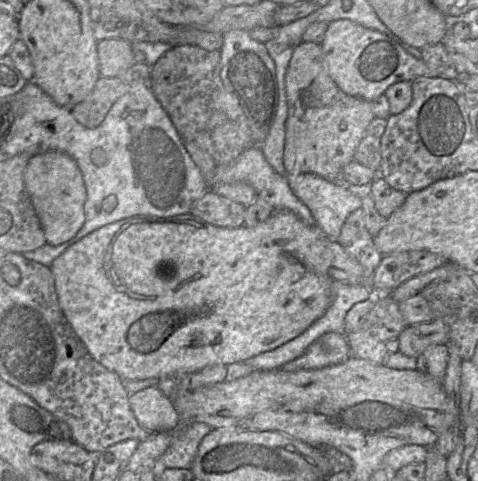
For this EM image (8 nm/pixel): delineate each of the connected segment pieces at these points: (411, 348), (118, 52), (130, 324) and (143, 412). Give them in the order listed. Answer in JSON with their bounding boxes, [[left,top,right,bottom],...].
[[397,319,449,358],[97,38,135,77],[49,210,333,380],[129,387,182,432]]

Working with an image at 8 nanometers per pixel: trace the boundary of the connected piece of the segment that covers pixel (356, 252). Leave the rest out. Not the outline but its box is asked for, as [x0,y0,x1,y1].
[337,207,382,272]

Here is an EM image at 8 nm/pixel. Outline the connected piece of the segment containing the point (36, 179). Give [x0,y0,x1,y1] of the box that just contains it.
[23,151,86,246]

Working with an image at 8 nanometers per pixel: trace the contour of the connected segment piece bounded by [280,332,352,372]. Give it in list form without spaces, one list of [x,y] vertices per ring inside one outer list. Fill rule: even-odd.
[[[328,332],[314,341],[301,356],[283,364],[280,369],[287,372],[320,369],[341,363],[351,355],[346,335],[343,332]]]

